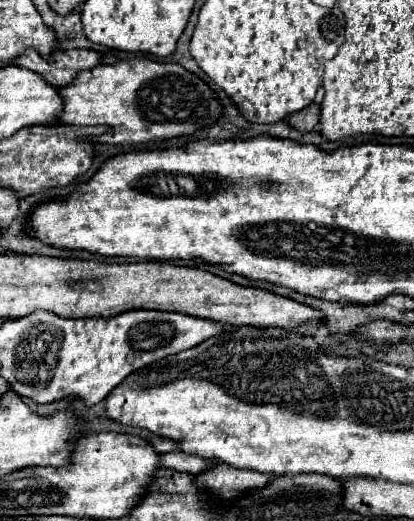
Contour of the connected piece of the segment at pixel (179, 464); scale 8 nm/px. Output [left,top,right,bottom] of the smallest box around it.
[160,451,214,475]

